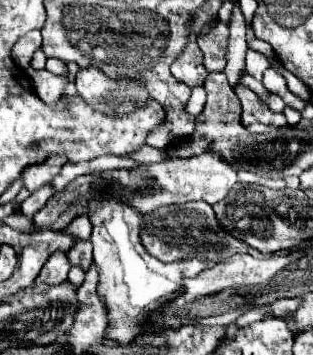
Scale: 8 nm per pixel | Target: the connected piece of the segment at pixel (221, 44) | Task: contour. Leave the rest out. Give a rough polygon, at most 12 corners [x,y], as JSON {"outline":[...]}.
{"outline":[[219,23],[209,35],[199,37],[203,67],[223,71],[227,25]]}

